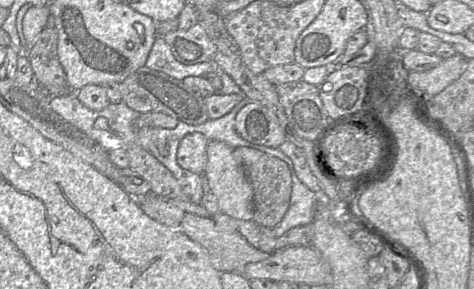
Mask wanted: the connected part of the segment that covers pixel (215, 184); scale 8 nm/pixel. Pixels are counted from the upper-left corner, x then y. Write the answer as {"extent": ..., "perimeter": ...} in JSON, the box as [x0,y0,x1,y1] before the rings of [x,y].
{"extent":[202,140,254,221],"perimeter":[[[209,140],[207,164],[202,176],[204,176],[210,192],[216,196],[221,213],[235,219],[251,221],[254,216],[253,187],[245,175],[243,167],[235,158],[233,154],[234,149],[224,142]]]}

